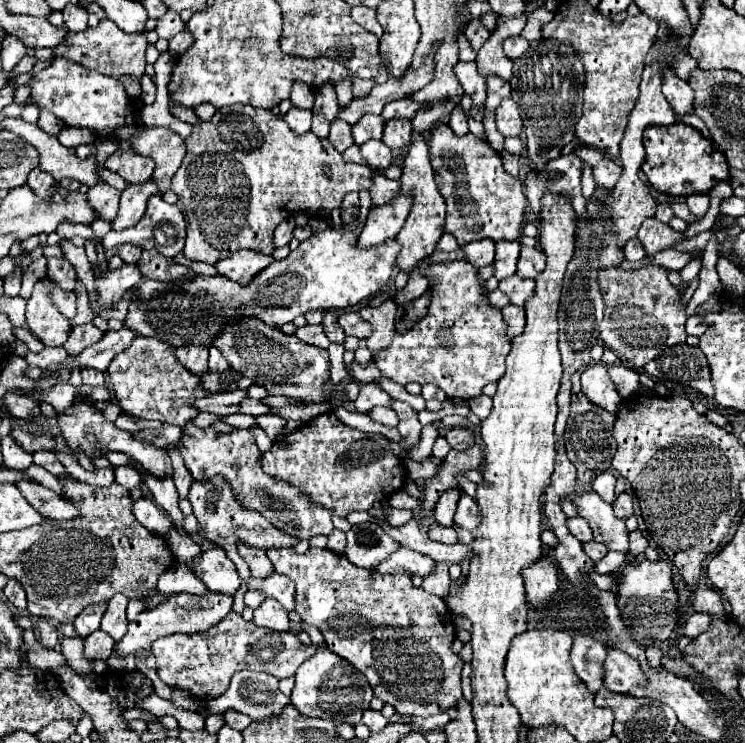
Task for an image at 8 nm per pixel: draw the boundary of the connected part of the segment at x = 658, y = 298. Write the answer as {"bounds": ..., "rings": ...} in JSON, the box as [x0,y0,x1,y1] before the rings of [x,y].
{"bounds":[599,264,687,368],"rings":[[[655,264],[635,270],[621,270],[619,266],[605,268],[599,274],[599,286],[605,302],[605,318],[599,324],[601,338],[631,366],[643,368],[661,350],[685,342],[687,314],[677,306],[679,292],[667,280],[667,268]]]}

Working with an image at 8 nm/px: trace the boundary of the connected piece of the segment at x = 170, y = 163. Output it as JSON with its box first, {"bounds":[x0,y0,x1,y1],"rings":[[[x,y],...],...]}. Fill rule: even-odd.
{"bounds":[29,58,187,194],"rings":[[[55,58],[55,62],[49,68],[41,70],[37,76],[31,78],[29,88],[31,88],[31,98],[35,100],[39,110],[53,112],[65,126],[87,128],[97,138],[125,140],[131,144],[131,148],[137,154],[145,154],[153,158],[155,160],[155,172],[151,176],[153,184],[159,188],[159,194],[171,190],[171,180],[187,154],[185,142],[171,128],[145,126],[143,122],[139,122],[141,104],[127,96],[125,88],[117,78],[109,78],[105,74],[93,72],[65,58]]]}

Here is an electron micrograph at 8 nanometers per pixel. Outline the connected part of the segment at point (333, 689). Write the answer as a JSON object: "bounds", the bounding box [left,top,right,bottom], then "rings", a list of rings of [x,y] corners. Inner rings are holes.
{"bounds":[291,644,373,724],"rings":[[[319,644],[313,658],[309,658],[295,674],[295,688],[291,694],[291,702],[305,716],[319,718],[335,718],[335,722],[357,724],[365,710],[369,710],[369,702],[373,698],[371,686],[367,678],[351,666],[345,658],[327,650],[325,644]]]}

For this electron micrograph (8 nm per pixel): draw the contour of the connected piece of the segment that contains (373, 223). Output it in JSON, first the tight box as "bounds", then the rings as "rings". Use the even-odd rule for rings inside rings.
{"bounds":[357,194,409,250],"rings":[[[401,194],[383,206],[373,206],[369,210],[367,222],[357,238],[357,248],[369,250],[377,248],[389,240],[395,240],[399,230],[405,224],[409,212],[409,198],[401,198]]]}

